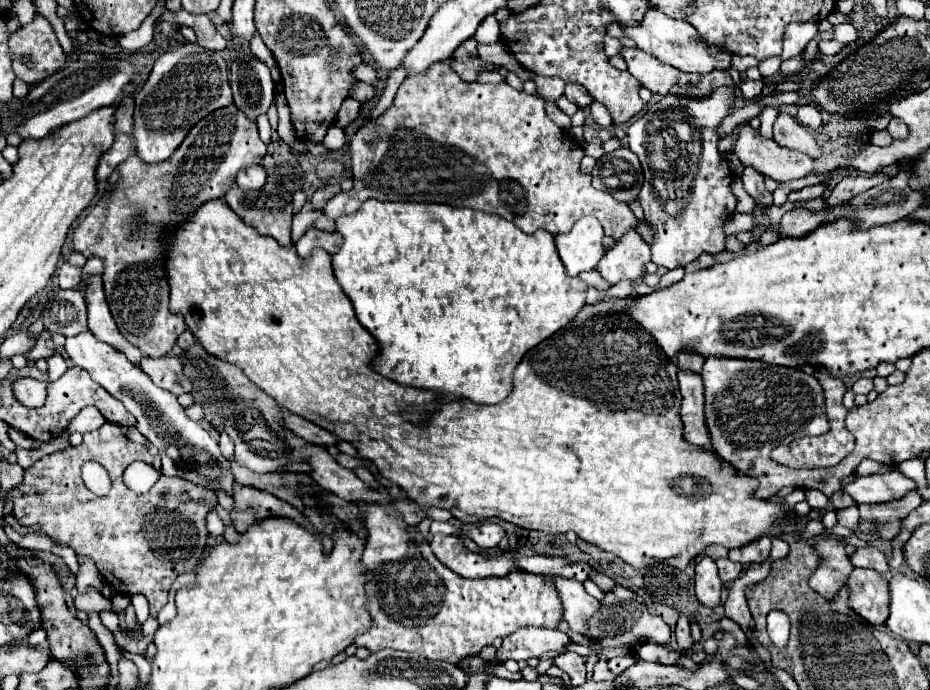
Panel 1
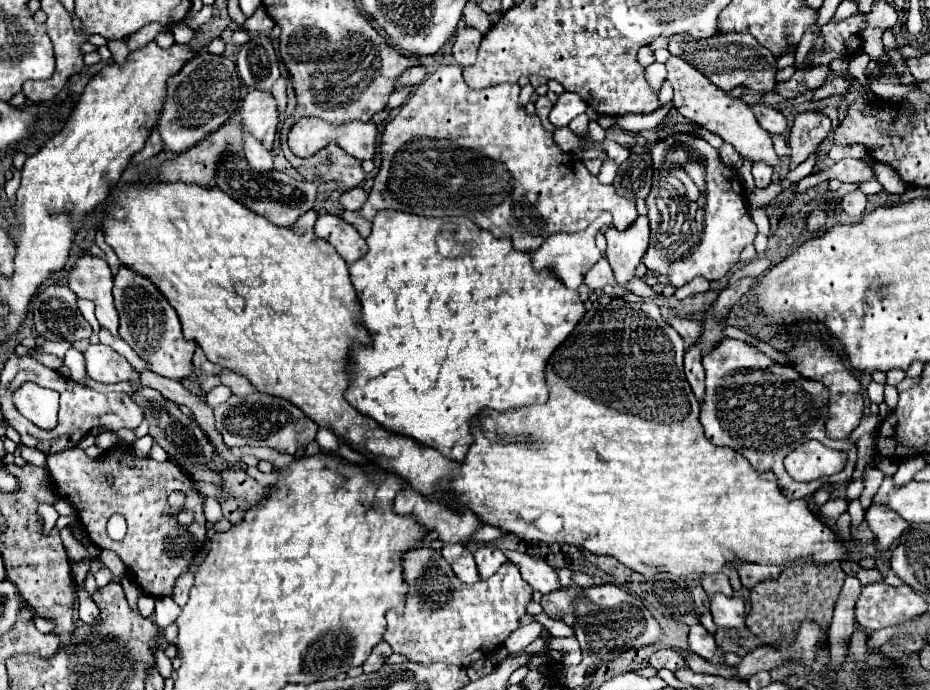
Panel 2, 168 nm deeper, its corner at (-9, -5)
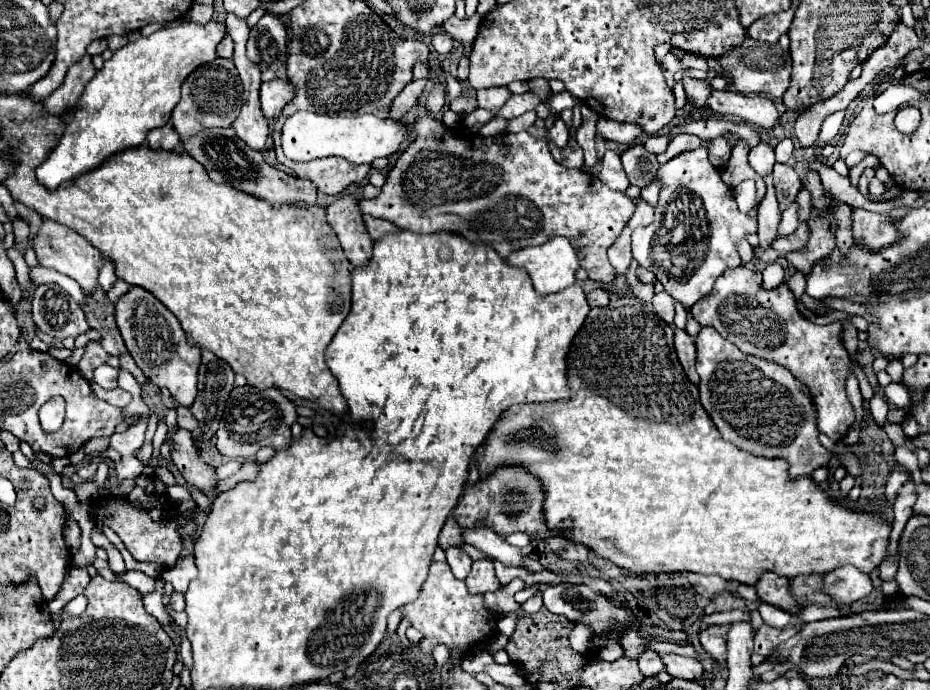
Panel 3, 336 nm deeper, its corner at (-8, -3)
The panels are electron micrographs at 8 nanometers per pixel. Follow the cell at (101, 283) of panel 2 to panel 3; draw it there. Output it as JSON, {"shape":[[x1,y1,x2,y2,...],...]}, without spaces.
{"shape":[[43,219,43,225,39,229,39,233,33,237,31,241,33,251,37,253,39,261,43,267,51,267,63,275,69,275,71,279,75,279,85,291,93,291,97,287,97,275,99,275,99,259,103,261,101,253,79,233,75,233,73,229,59,225,51,219]]}

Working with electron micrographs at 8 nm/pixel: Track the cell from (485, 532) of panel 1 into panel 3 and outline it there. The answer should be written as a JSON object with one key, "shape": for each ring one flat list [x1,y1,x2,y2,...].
{"shape":[[489,559,473,561,473,569,471,569,469,577,465,579,465,583,467,583,471,595,499,589,499,579,495,577,495,569]]}

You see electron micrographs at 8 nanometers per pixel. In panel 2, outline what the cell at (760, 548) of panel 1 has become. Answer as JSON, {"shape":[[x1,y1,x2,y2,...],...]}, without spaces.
{"shape":[[740,561,736,569,738,569,742,585,748,589,752,589,758,581,776,579,782,571,782,567,776,567,776,565,758,565,758,563,748,563,748,561]]}

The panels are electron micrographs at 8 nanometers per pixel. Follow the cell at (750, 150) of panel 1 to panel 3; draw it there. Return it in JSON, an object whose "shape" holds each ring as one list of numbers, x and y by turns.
{"shape":[[685,69,685,77,683,77,681,83,685,85,685,93,691,97,691,105,693,105,693,107,699,107,699,109,705,113,705,111,707,111,707,109,705,109,705,99,709,97,711,87,705,85,705,81,695,81,695,79,691,79,691,77,687,75,687,69]]}

